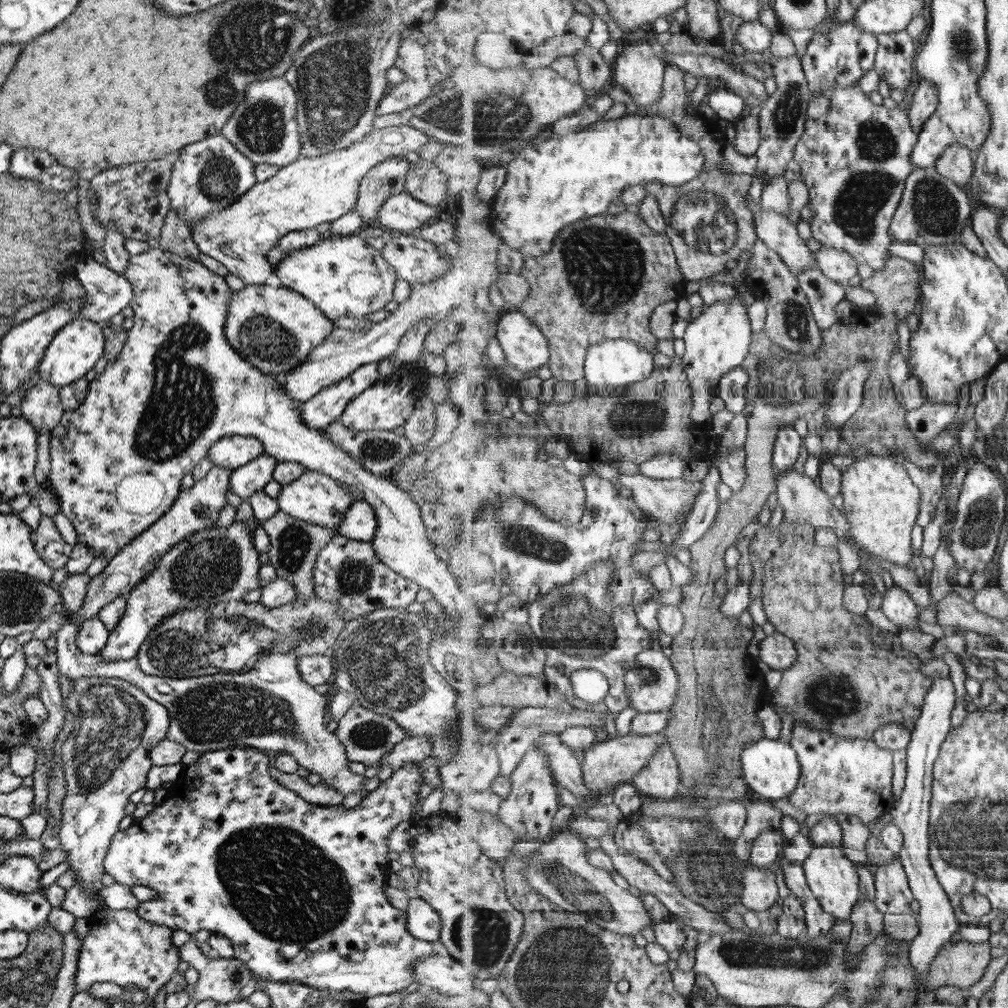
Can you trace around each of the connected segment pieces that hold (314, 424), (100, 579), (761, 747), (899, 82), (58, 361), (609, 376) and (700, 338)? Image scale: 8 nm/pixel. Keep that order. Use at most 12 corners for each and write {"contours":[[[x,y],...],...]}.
{"contours":[[[377,363],[302,404],[302,423],[322,429],[340,416],[351,397],[377,382]],[[212,466],[87,585],[82,623],[182,538],[213,526],[231,470]],[[763,739],[740,755],[754,796],[788,798],[802,778],[789,742]],[[905,30],[878,35],[874,69],[889,88],[913,80],[919,43]],[[73,318],[52,336],[37,365],[59,388],[104,354],[103,324]],[[605,340],[587,352],[590,390],[645,380],[654,354],[633,340]],[[737,294],[704,305],[683,338],[691,418],[709,424],[720,380],[753,342]]]}

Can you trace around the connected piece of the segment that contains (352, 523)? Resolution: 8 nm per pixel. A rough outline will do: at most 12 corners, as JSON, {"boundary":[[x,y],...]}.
{"boundary":[[352,500],[336,533],[370,541],[374,510],[365,500]]}

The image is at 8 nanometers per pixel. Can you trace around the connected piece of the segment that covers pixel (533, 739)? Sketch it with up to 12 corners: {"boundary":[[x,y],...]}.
{"boundary":[[527,707],[501,728],[494,753],[511,776],[539,738],[606,730],[605,709]]}

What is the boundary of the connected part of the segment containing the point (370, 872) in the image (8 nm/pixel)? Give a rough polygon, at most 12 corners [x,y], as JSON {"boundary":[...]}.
{"boundary":[[209,751],[103,857],[256,980],[391,994],[413,760],[353,808]]}

